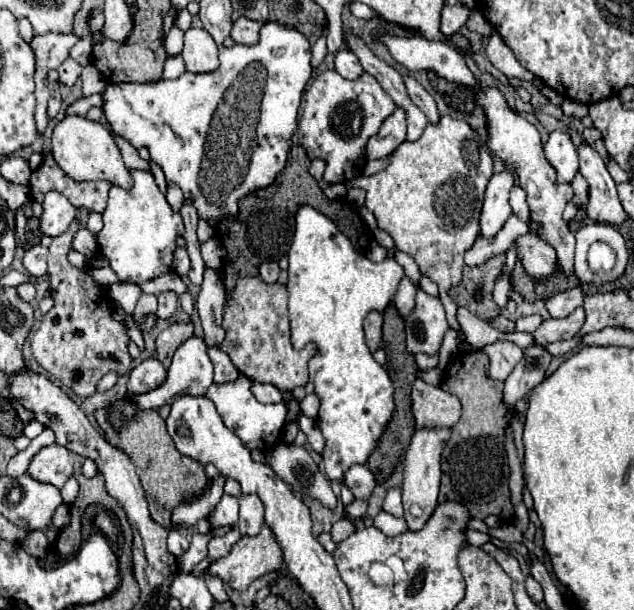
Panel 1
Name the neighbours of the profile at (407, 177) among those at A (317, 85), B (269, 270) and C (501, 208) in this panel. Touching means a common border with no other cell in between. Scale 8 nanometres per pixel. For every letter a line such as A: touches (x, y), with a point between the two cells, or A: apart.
A: touches (354, 177)
B: apart
C: touches (482, 203)

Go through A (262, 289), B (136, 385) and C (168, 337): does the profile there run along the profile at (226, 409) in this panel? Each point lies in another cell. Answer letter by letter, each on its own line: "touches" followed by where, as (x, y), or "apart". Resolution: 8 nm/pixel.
A: touches (246, 377)
B: apart
C: apart

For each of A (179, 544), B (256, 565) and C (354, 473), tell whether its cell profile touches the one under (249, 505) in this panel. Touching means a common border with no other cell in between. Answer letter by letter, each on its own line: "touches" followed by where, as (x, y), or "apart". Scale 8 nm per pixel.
A: apart
B: touches (254, 535)
C: apart

